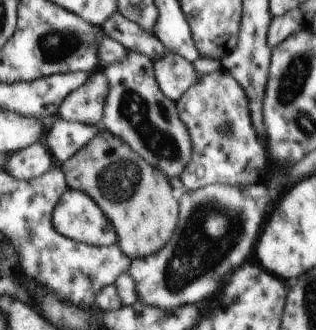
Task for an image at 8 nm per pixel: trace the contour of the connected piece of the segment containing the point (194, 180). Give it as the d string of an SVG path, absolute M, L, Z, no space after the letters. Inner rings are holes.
M221 67L201 77L176 101L176 106L192 139L192 158L180 177L186 190L213 184L245 187L267 183L263 137L255 131L245 90L226 69Z

